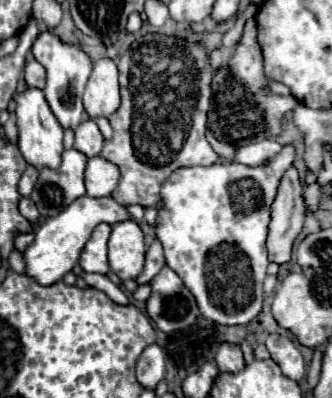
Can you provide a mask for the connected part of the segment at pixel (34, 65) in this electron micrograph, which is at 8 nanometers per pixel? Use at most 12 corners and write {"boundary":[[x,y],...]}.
{"boundary":[[28,61],[24,81],[32,89],[44,89],[44,67]]}

